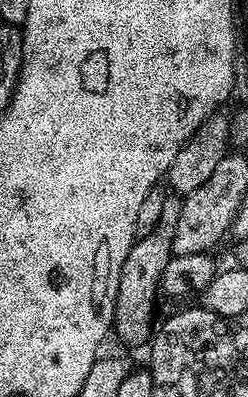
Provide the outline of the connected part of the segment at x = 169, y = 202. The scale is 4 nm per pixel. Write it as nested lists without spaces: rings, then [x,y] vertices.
[[[179,196],[164,197],[163,207],[161,208],[161,220],[157,220],[157,224],[153,228],[153,232],[149,232],[144,238],[136,240],[131,246],[129,256],[125,256],[125,264],[121,268],[121,280],[117,284],[117,296],[115,297],[115,321],[113,323],[114,333],[119,333],[119,338],[129,345],[135,346],[138,342],[146,343],[153,334],[153,322],[151,326],[151,317],[155,314],[155,297],[160,297],[161,291],[159,281],[165,272],[165,264],[169,264],[169,260],[173,257],[171,245],[173,244],[173,232],[177,232],[177,220],[181,216],[181,208],[183,207],[183,198]]]

